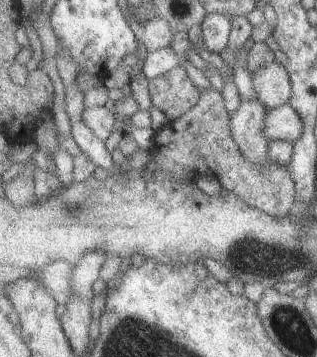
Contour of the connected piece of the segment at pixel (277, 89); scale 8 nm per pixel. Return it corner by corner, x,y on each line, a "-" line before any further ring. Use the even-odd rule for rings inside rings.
276,61
251,74
258,97
267,107
274,109
293,100
293,79
286,65

